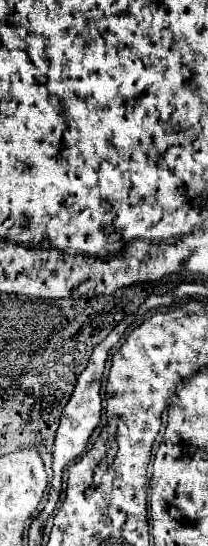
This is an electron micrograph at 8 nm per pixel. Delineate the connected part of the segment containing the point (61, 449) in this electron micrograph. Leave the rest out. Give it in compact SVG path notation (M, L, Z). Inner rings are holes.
M128 316L112 329L100 345L96 345L96 349L92 351L92 357L90 357L88 367L78 375L74 393L72 393L70 401L66 403L66 407L62 411L62 419L60 419L60 425L58 425L58 431L56 431L56 441L54 441L52 463L53 478L51 484L55 490L61 491L64 468L68 463L78 459L86 451L86 443L88 443L92 431L100 423L100 409L102 409L100 407L100 403L102 403L102 399L100 399L100 379L102 379L102 373L104 373L106 360L108 359L108 351L120 341L127 327Z

